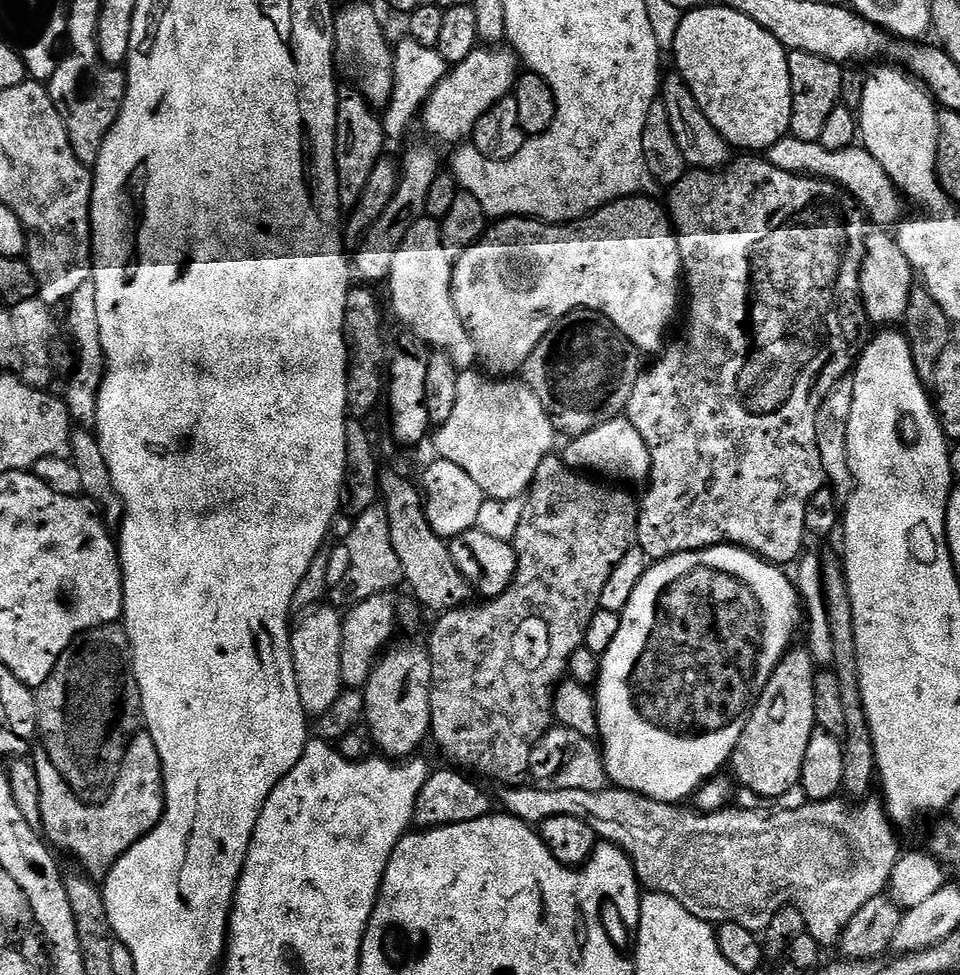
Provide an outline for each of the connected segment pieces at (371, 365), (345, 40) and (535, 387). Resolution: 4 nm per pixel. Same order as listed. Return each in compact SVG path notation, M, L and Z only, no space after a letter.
M364 286L353 287L348 293L346 302L346 318L344 319L344 340L348 343L348 367L352 373L350 376L351 387L348 389L348 415L352 418L364 418L368 408L376 404L376 395L381 395L380 367L386 364L386 348L384 352L384 336L380 333L380 312L376 309L376 296L374 291Z
M348 4L334 16L334 63L341 81L347 82L364 95L373 109L387 108L394 90L394 48L380 25L380 16L368 4Z
M585 306L553 323L546 338L542 338L542 342L532 348L530 358L526 358L522 380L536 395L538 402L542 402L542 410L546 410L557 433L564 435L565 432L565 437L575 438L617 419L627 409L630 394L634 394L634 386L642 371L640 360L641 353L617 330L612 320L604 313Z

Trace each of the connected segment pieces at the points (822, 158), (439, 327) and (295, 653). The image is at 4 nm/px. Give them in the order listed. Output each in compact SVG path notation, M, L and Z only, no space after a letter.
M789 134L783 140L778 141L773 148L767 149L766 159L774 166L778 166L778 170L786 170L799 176L811 176L817 180L828 180L832 184L837 184L864 209L865 217L873 225L896 226L901 223L905 215L903 214L905 201L901 193L897 192L896 185L882 170L882 166L878 166L876 159L863 146L853 146L846 150L826 150L819 142L802 142L795 140Z
M432 218L416 221L396 250L392 261L388 286L390 286L390 304L395 316L407 327L405 328L419 343L447 354L454 366L460 371L469 371L477 365L477 347L464 320L460 319L454 307L452 296L452 266L454 258L441 232L441 225Z
M316 606L305 611L299 618L300 625L291 629L292 661L294 674L298 682L298 698L302 698L302 706L309 717L315 718L326 714L334 702L338 702L341 692L345 691L342 682L342 630L344 629L344 616L331 606Z

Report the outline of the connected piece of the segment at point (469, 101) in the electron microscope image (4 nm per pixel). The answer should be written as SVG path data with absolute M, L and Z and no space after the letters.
M477 46L466 62L449 67L442 82L428 95L422 109L424 128L444 144L459 145L467 141L478 126L482 114L516 87L518 57L508 46Z

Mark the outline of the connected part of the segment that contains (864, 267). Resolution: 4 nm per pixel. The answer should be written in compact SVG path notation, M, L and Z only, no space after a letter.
M884 230L871 231L866 238L866 247L864 250L864 260L858 266L860 270L860 293L862 302L865 306L865 312L869 321L876 326L896 326L903 321L906 314L906 306L910 306L910 294L914 291L914 269L906 258L904 248L897 240L895 235L884 233Z

